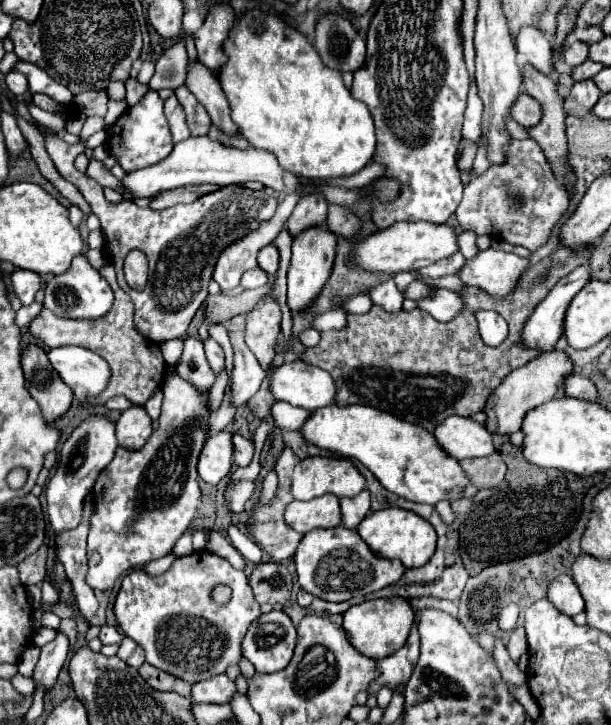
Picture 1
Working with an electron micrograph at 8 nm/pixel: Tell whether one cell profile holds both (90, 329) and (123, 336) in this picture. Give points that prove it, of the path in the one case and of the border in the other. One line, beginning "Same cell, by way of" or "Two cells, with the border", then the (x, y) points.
Same cell, by way of (106, 326)

